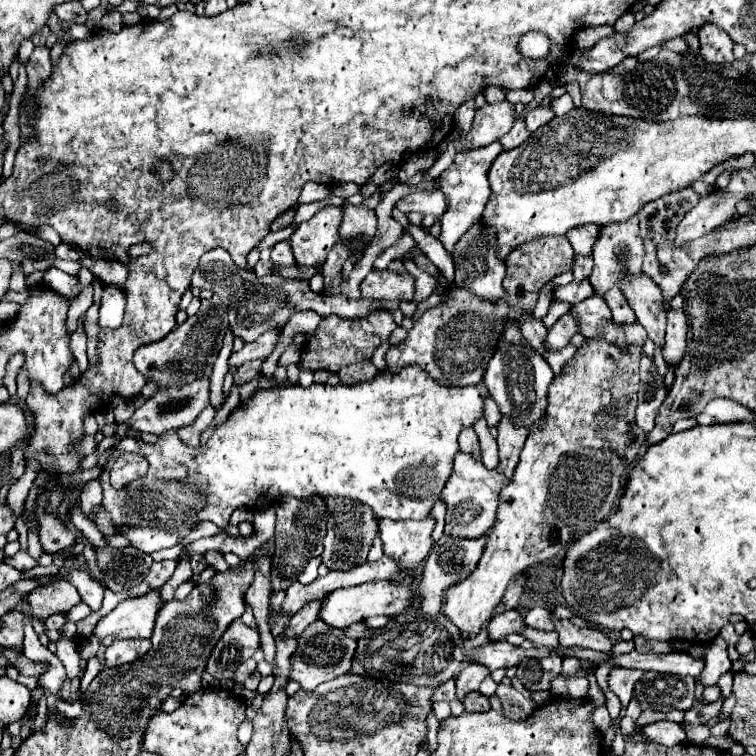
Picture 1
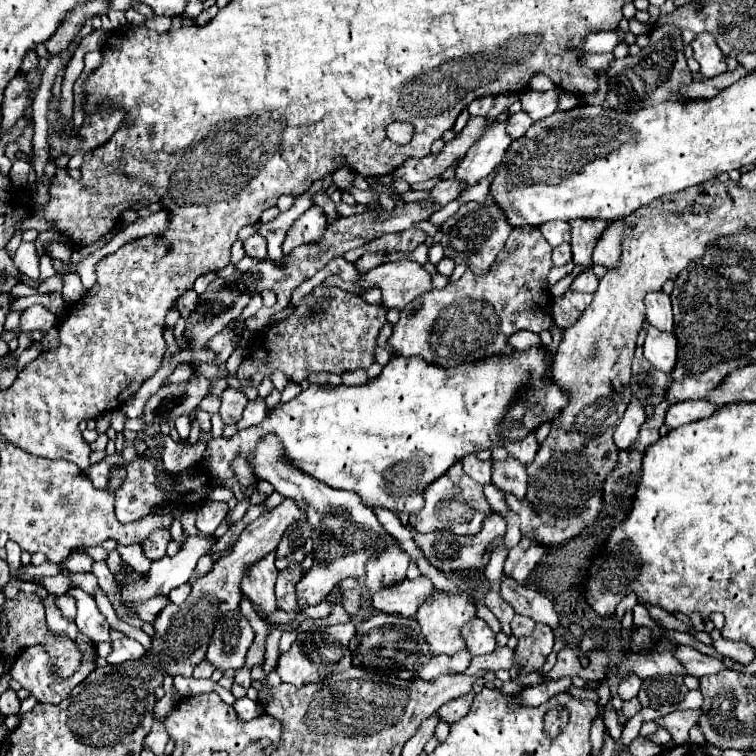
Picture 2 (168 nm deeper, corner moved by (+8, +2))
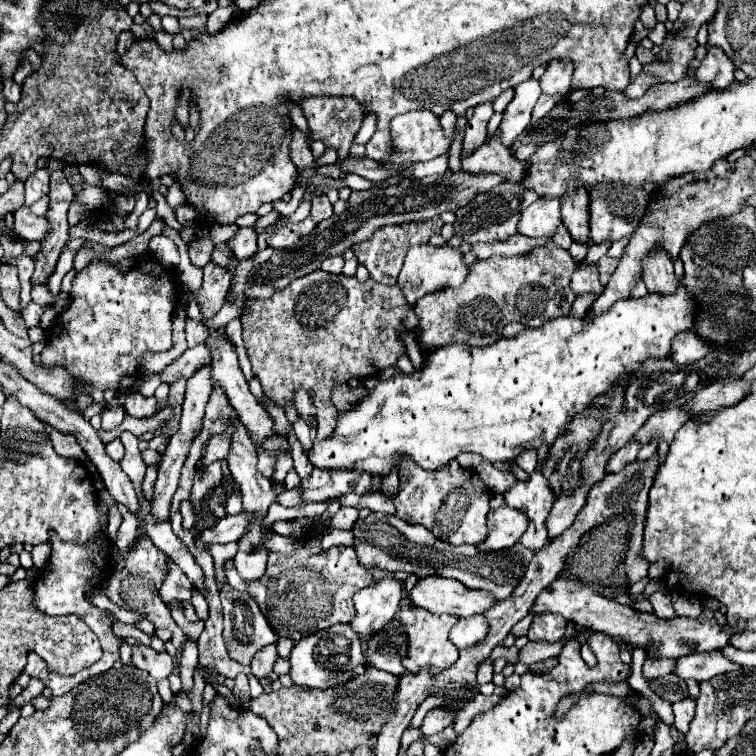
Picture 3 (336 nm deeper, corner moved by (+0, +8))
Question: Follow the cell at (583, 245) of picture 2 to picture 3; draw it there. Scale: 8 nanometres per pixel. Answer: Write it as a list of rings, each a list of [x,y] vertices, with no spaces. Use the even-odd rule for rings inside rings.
[[[579,188],[575,196],[563,196],[561,212],[563,226],[569,230],[571,238],[585,244],[589,240],[589,194]]]

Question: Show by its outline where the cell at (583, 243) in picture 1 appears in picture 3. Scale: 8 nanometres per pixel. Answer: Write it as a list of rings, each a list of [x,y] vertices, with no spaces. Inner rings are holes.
[[[539,200],[523,210],[519,220],[517,234],[537,238],[537,236],[553,236],[555,230],[561,226],[561,212],[559,200]]]

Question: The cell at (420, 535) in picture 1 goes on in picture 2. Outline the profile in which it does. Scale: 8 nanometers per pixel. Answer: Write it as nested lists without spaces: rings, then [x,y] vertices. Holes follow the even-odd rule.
[[[397,542],[395,546],[387,546],[383,554],[377,554],[375,558],[371,558],[371,562],[367,562],[365,598],[369,600],[379,590],[379,586],[389,586],[405,580],[409,562],[411,562],[411,556],[407,556],[407,552]]]

